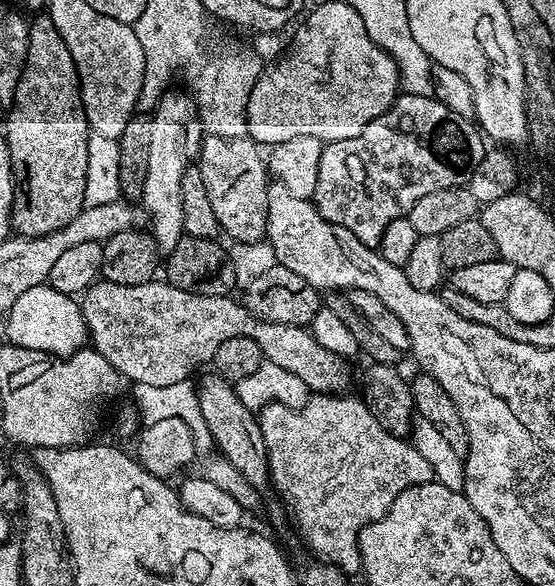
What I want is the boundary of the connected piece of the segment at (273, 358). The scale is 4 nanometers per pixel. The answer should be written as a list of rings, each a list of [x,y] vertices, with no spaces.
[[[98,278],[81,297],[83,318],[89,332],[89,343],[92,348],[103,355],[118,372],[119,377],[134,380],[135,385],[144,386],[176,386],[180,382],[190,380],[193,372],[201,364],[209,365],[214,359],[220,345],[228,342],[228,338],[252,338],[257,342],[263,357],[269,363],[288,370],[308,386],[314,394],[342,394],[350,384],[351,361],[340,354],[332,354],[332,350],[324,350],[320,342],[316,342],[313,331],[300,324],[281,324],[268,322],[254,316],[246,309],[245,303],[233,300],[223,294],[211,294],[205,290],[177,288],[153,278],[142,285],[117,285],[103,278]]]

